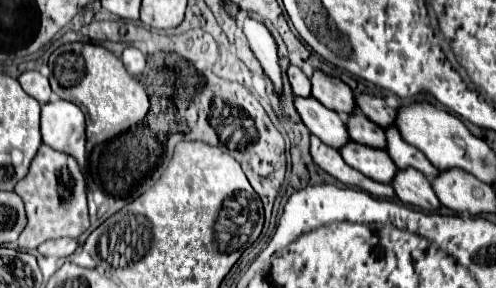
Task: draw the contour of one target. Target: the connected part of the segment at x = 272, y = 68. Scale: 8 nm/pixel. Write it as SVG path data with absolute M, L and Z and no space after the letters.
M248 17L242 21L242 31L244 31L256 59L262 63L264 73L276 85L276 93L280 93L282 81L280 81L280 67L278 67L278 53L276 53L274 37L270 35L270 31L262 23L248 19Z

